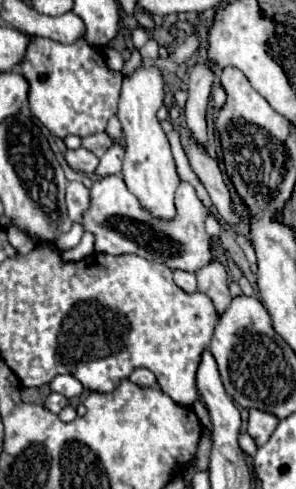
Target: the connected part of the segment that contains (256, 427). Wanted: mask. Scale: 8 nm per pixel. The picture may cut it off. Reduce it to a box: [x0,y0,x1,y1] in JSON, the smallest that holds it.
[247,408,279,446]

